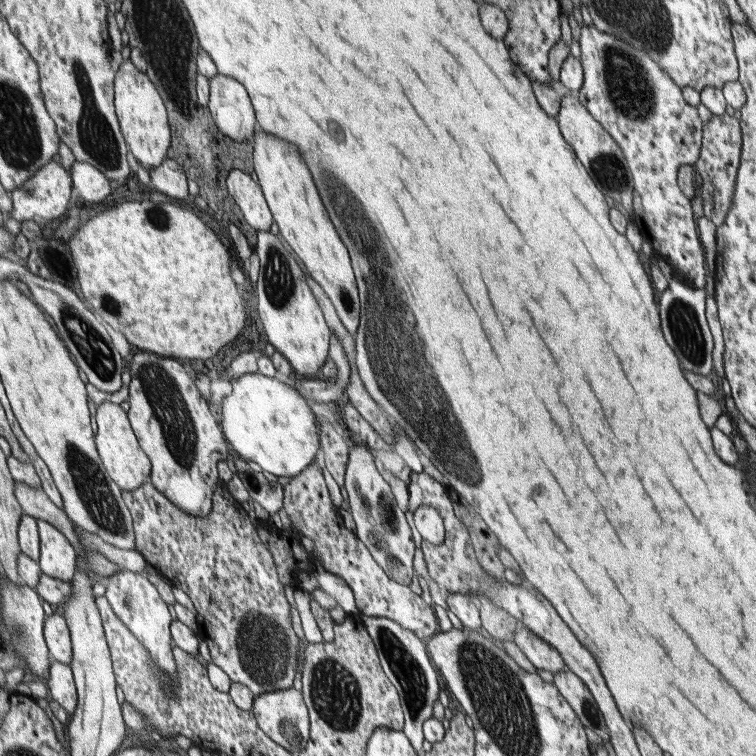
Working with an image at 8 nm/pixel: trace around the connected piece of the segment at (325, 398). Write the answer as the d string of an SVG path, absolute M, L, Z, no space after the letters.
M331 336L329 342L329 358L333 360L333 364L337 366L337 380L335 382L321 382L321 380L309 380L299 376L297 382L293 384L293 388L311 404L329 404L335 402L337 398L341 398L341 392L347 388L349 384L349 376L351 376L351 366L347 360L347 354L341 346L341 342L337 340L337 336Z

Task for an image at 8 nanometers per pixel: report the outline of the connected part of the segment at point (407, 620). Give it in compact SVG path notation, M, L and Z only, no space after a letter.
M317 460L313 462L297 476L287 476L289 482L283 484L283 510L287 518L293 524L293 530L299 536L305 536L311 540L313 552L317 552L317 562L323 570L339 576L345 580L345 584L351 588L357 614L369 616L369 618L389 618L397 622L401 628L411 630L417 638L425 640L437 632L437 618L431 606L427 606L421 596L413 594L409 586L393 582L385 570L373 560L371 552L365 550L365 544L359 542L341 522L335 506L331 504L325 482L321 478L321 468L317 466Z

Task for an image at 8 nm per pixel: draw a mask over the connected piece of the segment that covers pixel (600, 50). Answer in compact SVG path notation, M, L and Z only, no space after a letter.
M583 24L579 48L583 72L583 84L577 92L579 102L623 152L631 176L633 218L641 222L653 252L667 262L675 278L693 290L703 290L705 252L697 238L689 198L677 186L679 166L693 166L699 158L703 122L697 108L685 102L681 88L647 54L631 48L621 38Z

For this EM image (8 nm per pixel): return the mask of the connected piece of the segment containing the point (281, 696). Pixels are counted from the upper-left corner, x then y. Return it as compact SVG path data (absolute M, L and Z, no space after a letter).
M285 688L285 690L273 690L273 692L259 694L253 698L251 712L255 714L257 726L287 752L299 754L309 742L309 702L305 704L301 692L293 688Z

